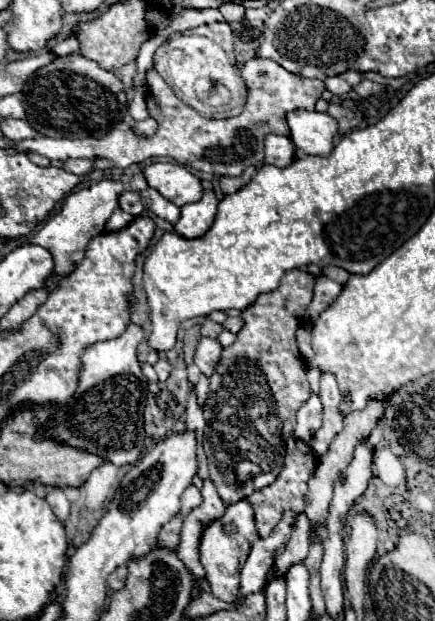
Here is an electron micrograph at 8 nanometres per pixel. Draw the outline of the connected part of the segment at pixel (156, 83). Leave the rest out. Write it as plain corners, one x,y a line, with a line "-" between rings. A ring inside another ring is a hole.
252,58
242,64
240,68
242,78
248,88
248,100
242,114
228,118
228,120
210,120
202,118
194,108
186,106
182,100
176,98
172,88
164,82
164,78
150,68
146,72
148,94
146,104
150,116
158,122
158,130
150,138
138,138
132,130
114,130
108,138
32,138
16,142
18,152
38,152
50,160
68,160
68,158
108,158
112,166
128,168
130,164
142,162
146,158
172,158
178,164
190,166
200,172
210,172
216,176
238,176
250,164
256,168
264,164
264,136
266,134
280,134
288,136
286,128
286,114
292,110
314,110
316,100
320,99
325,90
323,81
319,79
302,78
284,70
278,62
268,58

